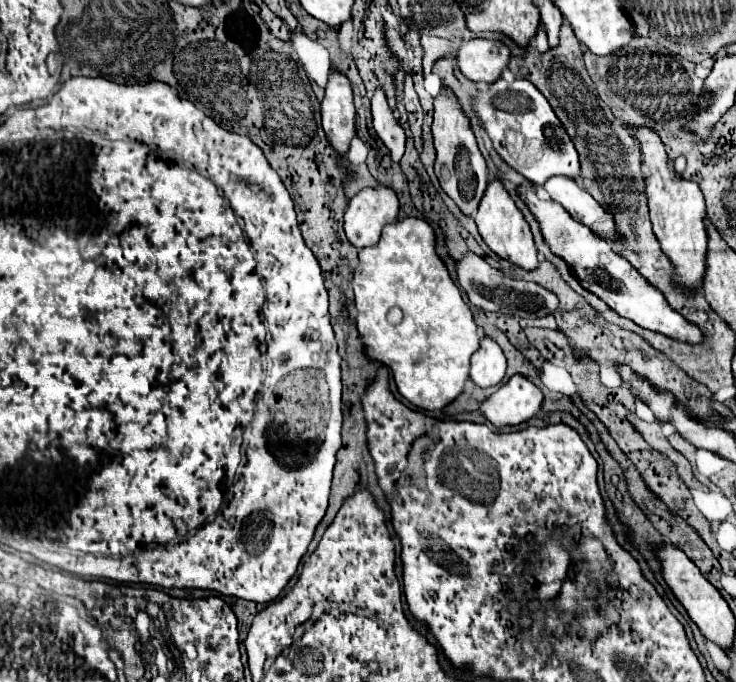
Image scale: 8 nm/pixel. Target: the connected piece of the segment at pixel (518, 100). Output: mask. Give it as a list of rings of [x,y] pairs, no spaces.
[[[504,79],[494,81],[488,89],[474,95],[472,109],[496,153],[530,183],[542,185],[552,175],[576,177],[580,169],[578,153],[546,97],[542,97],[528,79],[516,79],[512,83],[506,83]]]

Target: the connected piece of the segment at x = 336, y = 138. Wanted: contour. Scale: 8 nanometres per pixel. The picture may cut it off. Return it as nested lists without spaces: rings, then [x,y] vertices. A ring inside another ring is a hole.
[[[332,71],[330,81],[326,87],[326,97],[322,101],[322,129],[334,147],[338,159],[342,159],[352,143],[354,137],[354,101],[352,101],[352,87],[350,81],[342,75]]]

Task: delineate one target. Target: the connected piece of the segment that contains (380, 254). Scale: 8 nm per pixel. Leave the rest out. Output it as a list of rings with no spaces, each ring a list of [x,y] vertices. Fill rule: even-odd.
[[[406,217],[382,229],[380,241],[374,247],[366,247],[358,253],[360,265],[354,273],[354,297],[356,297],[356,327],[366,355],[372,361],[392,371],[398,393],[414,407],[424,411],[438,411],[450,405],[462,391],[468,379],[470,357],[480,349],[478,327],[474,323],[470,307],[464,303],[458,287],[448,275],[446,265],[434,251],[434,231],[430,223],[416,217]],[[392,307],[400,307],[404,319],[400,325],[390,325],[386,315]]]

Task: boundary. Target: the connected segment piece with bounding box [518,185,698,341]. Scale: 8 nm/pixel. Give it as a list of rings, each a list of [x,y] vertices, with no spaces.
[[[520,185],[518,195],[538,221],[540,233],[550,251],[568,263],[586,291],[594,293],[616,313],[644,329],[658,331],[678,341],[698,341],[698,329],[694,329],[694,325],[686,325],[686,321],[682,321],[682,317],[670,305],[666,305],[662,293],[658,293],[658,289],[654,289],[652,285],[646,285],[646,281],[642,281],[642,275],[638,275],[638,271],[622,255],[618,255],[608,241],[592,233],[588,225],[572,219],[570,213],[556,201],[538,199],[536,191],[530,185]]]

